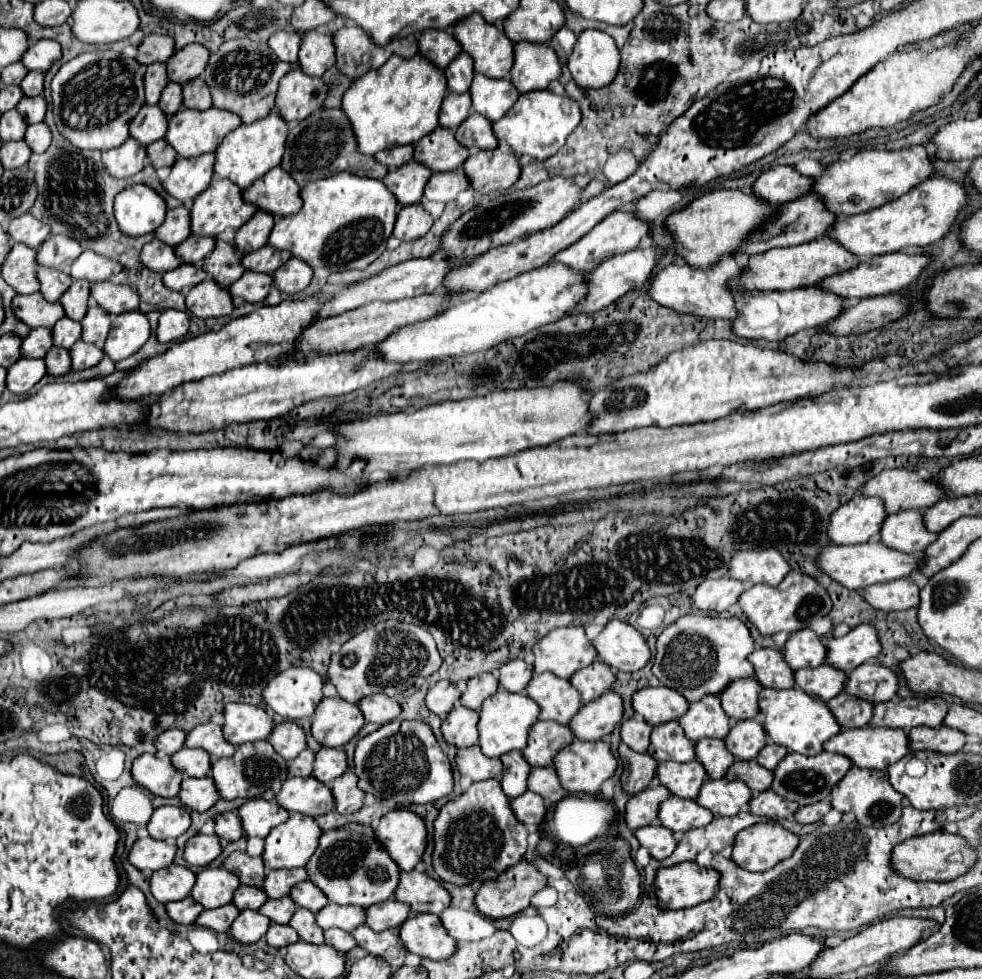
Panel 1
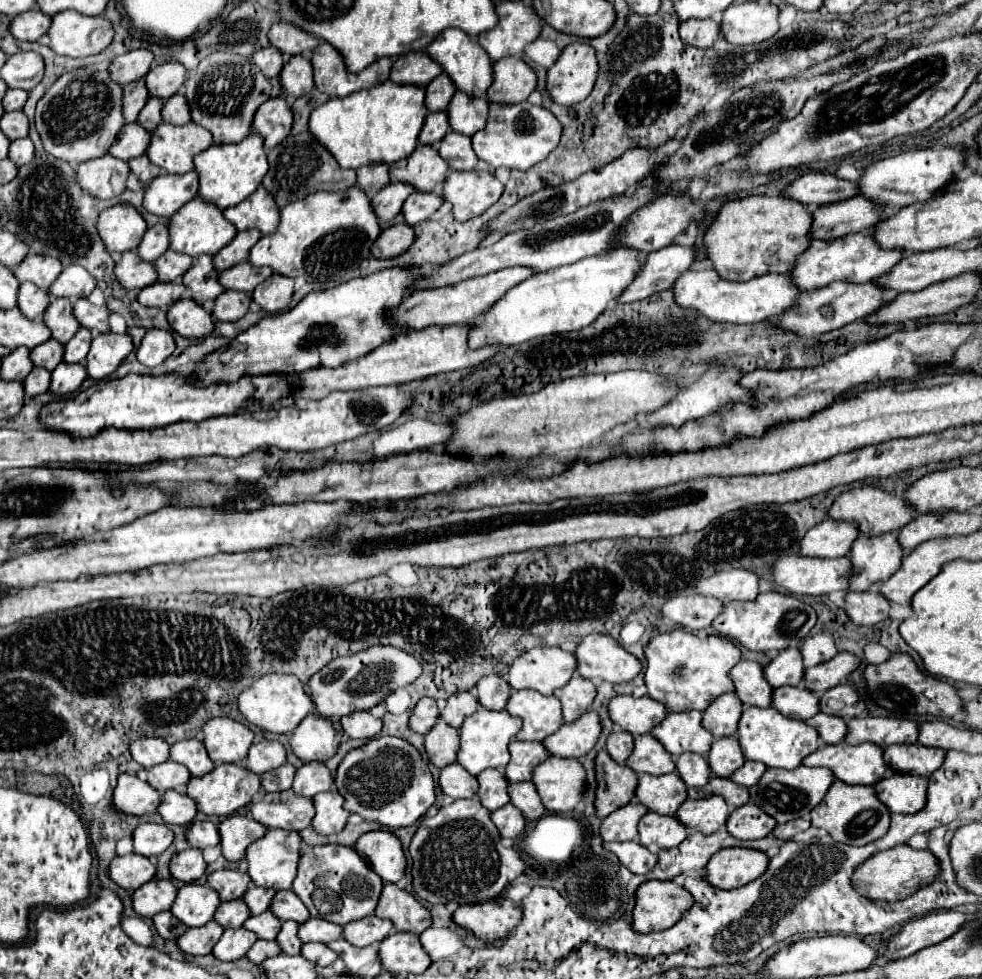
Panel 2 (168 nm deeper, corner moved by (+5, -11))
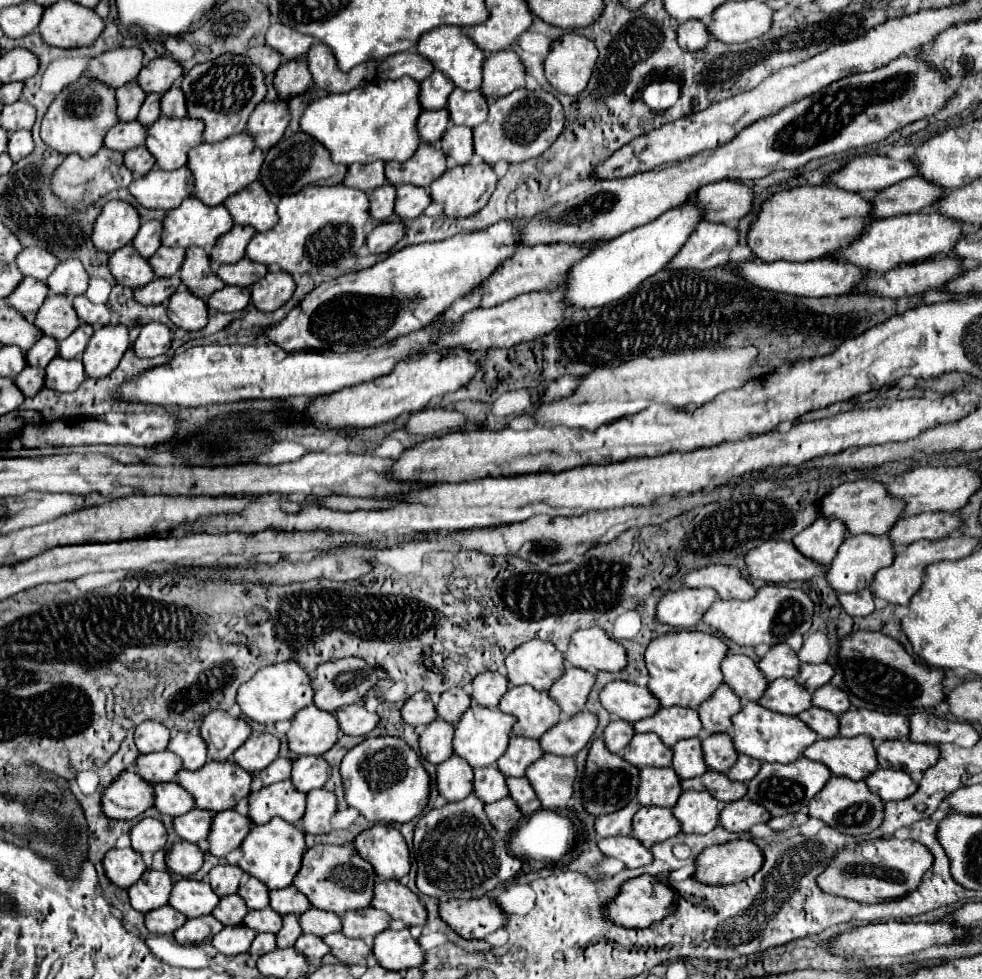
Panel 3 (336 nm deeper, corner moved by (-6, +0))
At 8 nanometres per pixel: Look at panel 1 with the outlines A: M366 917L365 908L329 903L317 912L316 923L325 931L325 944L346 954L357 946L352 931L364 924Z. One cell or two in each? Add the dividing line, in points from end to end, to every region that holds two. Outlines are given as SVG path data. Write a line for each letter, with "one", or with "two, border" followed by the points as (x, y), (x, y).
A: two, border (324, 930), (334, 926), (351, 933)

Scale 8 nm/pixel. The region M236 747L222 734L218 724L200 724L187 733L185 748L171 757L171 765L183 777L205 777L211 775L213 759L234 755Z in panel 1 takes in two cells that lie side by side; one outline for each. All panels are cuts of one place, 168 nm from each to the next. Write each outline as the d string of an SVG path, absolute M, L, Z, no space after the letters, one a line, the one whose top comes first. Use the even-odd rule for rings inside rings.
M212 722L200 724L190 730L187 733L185 747L208 751L213 759L230 757L236 751L236 747L222 734L222 726Z
M182 748L171 757L171 765L181 772L183 777L205 777L211 775L211 758L208 751L196 748Z

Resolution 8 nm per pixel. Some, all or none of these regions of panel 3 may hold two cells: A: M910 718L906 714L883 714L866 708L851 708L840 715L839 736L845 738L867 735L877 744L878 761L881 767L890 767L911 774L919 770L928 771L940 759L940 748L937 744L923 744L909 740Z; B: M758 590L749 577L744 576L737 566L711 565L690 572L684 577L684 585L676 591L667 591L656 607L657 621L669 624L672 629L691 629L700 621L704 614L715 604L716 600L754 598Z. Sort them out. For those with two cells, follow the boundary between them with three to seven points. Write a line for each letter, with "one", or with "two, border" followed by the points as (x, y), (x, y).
A: two, border (908, 739), (888, 739), (877, 744)
B: two, border (683, 587), (711, 587), (719, 598)

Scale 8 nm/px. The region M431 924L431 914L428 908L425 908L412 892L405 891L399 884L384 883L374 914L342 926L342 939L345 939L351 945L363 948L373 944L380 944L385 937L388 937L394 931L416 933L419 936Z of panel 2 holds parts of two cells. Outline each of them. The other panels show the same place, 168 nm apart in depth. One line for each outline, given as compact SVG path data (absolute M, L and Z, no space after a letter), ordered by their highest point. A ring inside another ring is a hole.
M393 883L383 884L374 915L389 919L394 931L416 933L417 936L432 924L428 908L412 892L409 893L401 885Z
M374 914L347 923L342 929L342 939L359 948L380 944L394 932L393 923L389 922L389 919L381 919Z

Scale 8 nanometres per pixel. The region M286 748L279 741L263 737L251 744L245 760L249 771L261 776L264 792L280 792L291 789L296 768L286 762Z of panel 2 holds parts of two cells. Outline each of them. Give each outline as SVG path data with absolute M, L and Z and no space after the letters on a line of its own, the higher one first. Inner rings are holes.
M261 737L251 744L245 760L246 767L259 776L277 769L286 763L285 750L286 748L279 741Z
M286 762L281 767L260 775L261 788L268 793L286 791L291 789L295 775L296 768Z

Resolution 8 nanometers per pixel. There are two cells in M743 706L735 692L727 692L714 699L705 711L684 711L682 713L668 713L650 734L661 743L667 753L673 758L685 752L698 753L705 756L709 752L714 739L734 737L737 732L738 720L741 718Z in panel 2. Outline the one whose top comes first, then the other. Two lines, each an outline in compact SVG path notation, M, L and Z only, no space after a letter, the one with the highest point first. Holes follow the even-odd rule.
M727 692L714 699L709 707L702 711L703 728L709 730L714 739L734 737L743 706L735 692Z
M692 710L682 713L668 713L650 734L661 743L673 758L685 752L705 756L713 744L713 735L703 728L702 711Z

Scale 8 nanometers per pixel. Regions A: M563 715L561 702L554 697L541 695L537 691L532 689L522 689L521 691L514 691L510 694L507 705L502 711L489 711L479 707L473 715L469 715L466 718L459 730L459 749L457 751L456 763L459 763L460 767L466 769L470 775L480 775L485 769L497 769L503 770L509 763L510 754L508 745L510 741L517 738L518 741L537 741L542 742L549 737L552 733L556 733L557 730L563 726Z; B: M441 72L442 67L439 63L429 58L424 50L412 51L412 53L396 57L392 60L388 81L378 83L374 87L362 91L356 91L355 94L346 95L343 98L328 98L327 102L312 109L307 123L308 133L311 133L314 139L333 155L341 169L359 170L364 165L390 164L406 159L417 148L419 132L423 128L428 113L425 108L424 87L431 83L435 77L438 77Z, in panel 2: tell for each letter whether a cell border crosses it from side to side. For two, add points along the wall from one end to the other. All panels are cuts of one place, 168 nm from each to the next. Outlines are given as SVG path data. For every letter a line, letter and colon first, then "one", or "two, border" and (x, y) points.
A: two, border (503, 710), (521, 719), (521, 726), (514, 734), (515, 737)
B: two, border (389, 80), (399, 84), (412, 84), (423, 87)

